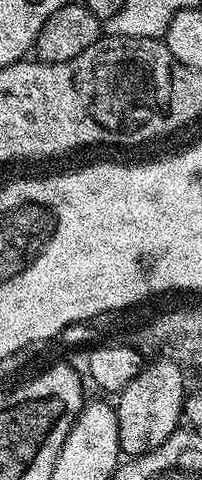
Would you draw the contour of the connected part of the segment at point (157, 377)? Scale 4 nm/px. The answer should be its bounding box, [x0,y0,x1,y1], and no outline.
[114,357,185,457]

